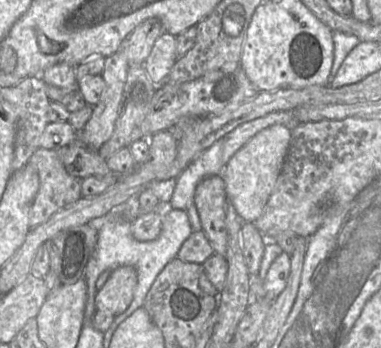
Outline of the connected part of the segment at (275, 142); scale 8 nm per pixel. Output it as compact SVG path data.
M275 124L255 134L227 162L222 171L228 201L245 222L256 221L263 213L276 185L291 139L291 130Z

